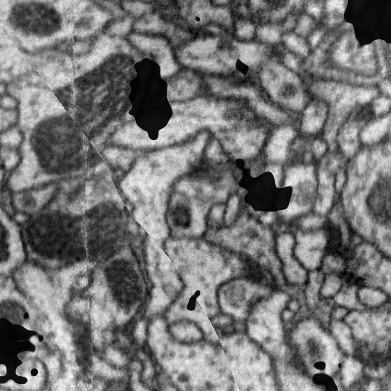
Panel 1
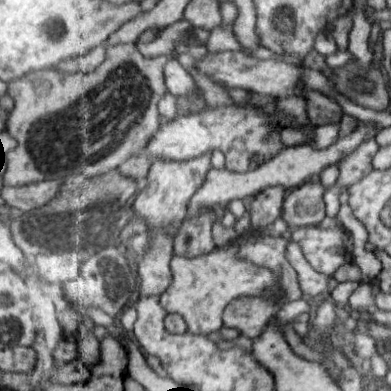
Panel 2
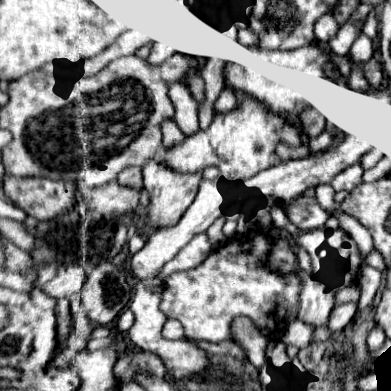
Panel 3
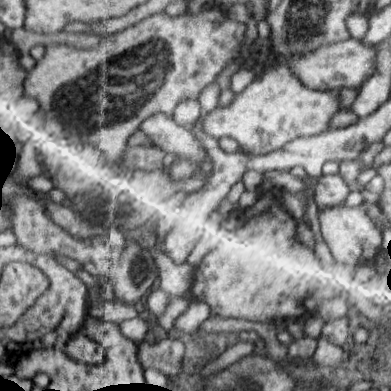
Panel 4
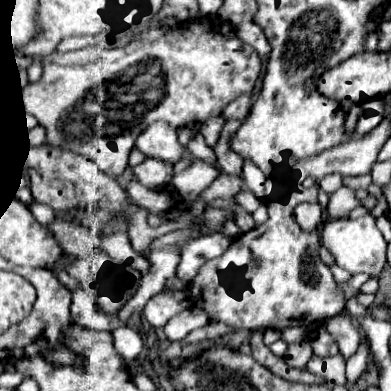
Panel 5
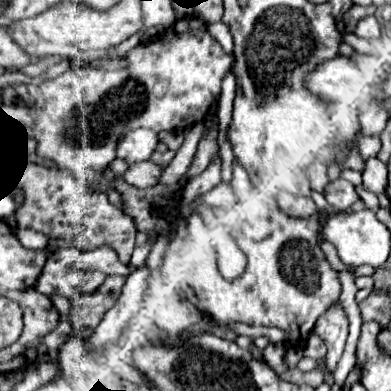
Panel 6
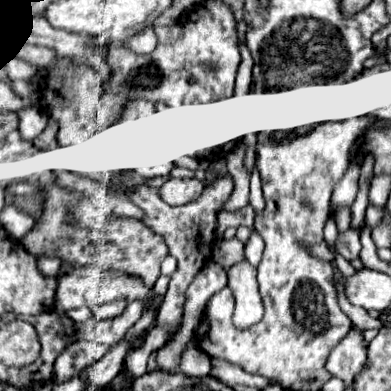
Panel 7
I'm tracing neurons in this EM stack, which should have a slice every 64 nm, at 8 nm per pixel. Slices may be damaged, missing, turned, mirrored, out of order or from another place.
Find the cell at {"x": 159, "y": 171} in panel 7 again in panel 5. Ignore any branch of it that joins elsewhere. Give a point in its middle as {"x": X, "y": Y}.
{"x": 159, "y": 142}

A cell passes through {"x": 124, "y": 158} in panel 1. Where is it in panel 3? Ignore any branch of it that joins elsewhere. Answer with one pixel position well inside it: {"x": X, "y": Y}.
{"x": 132, "y": 178}

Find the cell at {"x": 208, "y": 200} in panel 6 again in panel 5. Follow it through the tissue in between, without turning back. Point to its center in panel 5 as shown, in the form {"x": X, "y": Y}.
{"x": 249, "y": 202}

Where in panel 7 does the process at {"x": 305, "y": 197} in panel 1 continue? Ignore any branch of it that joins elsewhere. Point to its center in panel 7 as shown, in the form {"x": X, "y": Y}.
{"x": 348, "y": 245}

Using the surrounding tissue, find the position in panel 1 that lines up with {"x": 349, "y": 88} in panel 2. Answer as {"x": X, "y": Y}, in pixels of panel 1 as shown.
{"x": 343, "y": 56}

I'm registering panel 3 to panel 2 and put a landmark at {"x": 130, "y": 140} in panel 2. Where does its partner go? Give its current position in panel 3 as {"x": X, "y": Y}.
{"x": 130, "y": 151}

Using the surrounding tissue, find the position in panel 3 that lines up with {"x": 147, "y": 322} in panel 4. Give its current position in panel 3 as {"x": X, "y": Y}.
{"x": 121, "y": 338}

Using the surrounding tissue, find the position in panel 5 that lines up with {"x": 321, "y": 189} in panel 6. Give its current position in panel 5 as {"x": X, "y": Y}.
{"x": 330, "y": 196}

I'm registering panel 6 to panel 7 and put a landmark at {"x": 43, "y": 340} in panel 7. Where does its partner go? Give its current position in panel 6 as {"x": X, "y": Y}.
{"x": 24, "y": 320}

